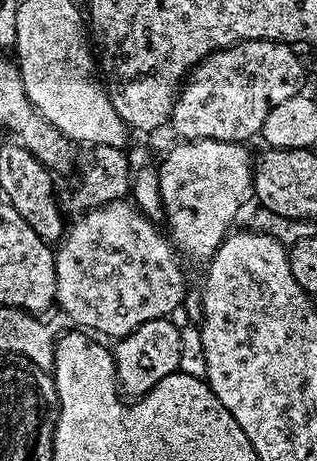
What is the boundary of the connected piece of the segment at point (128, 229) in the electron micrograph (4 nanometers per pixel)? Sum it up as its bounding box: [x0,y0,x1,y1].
[55,200,189,340]

